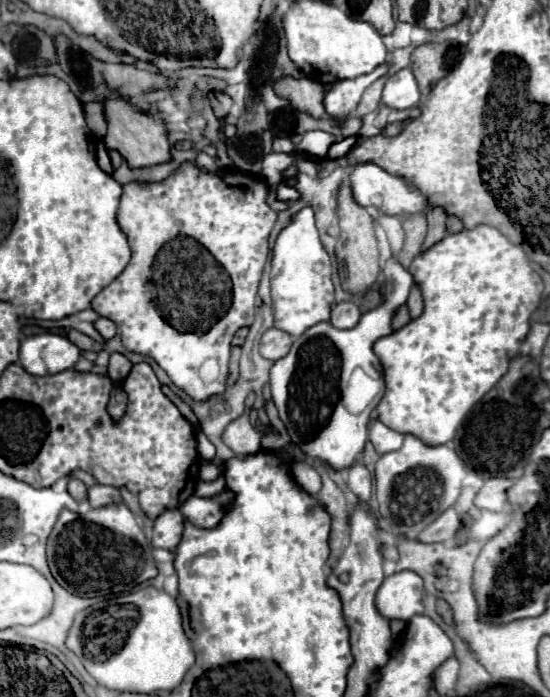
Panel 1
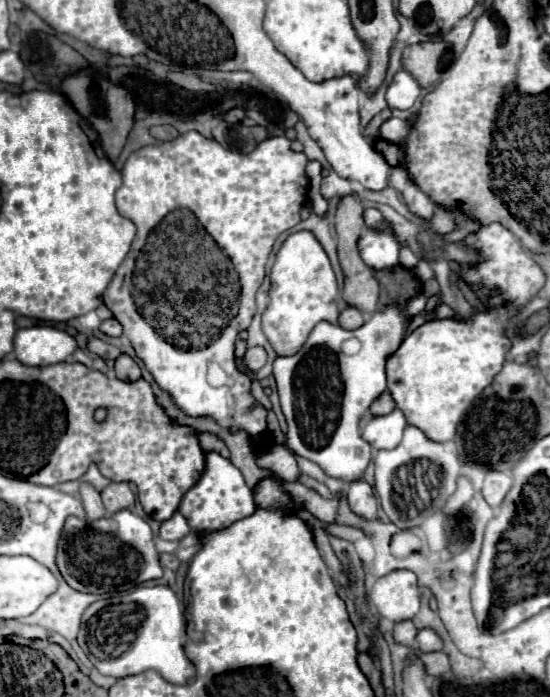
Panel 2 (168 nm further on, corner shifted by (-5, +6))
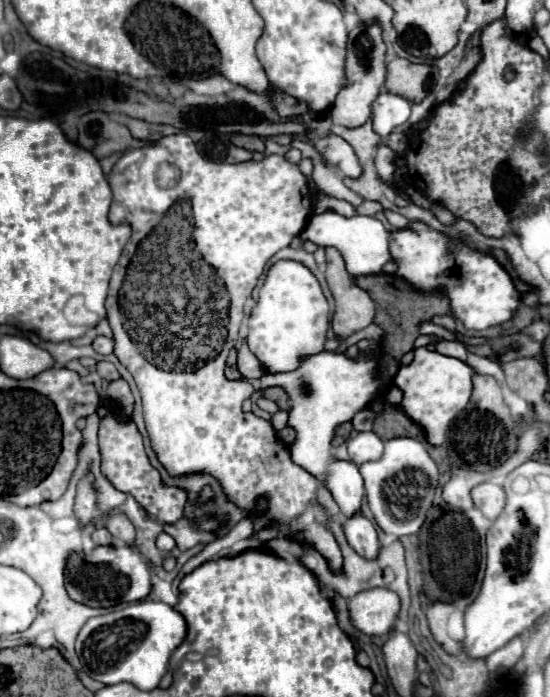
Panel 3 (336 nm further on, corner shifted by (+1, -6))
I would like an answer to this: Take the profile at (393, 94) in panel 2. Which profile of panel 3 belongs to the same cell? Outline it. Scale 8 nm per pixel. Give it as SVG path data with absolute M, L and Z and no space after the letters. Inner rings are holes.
M384 92L372 104L372 124L374 132L388 136L396 126L404 124L410 116L410 102L402 96Z

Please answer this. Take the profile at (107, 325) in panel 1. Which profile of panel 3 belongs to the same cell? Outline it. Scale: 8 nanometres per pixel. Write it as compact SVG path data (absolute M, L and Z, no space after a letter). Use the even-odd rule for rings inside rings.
M98 336L94 342L92 342L92 348L98 352L98 354L112 354L114 352L114 342L106 336Z

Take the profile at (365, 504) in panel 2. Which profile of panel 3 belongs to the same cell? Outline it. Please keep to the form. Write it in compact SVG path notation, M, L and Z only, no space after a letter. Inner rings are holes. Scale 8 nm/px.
M360 512L346 520L344 534L346 534L348 544L350 544L362 558L366 558L366 560L378 558L378 552L380 552L378 534L376 534L372 522L366 520Z

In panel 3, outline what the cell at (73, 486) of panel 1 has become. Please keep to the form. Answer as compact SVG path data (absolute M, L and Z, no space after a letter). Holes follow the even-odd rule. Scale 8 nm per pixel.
M96 528L92 534L92 540L96 546L112 546L116 544L116 540L112 538L112 534L106 528Z

